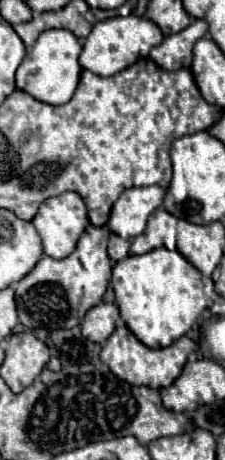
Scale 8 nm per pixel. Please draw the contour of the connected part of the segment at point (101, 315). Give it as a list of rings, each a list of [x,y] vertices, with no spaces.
[[[106,302],[96,304],[92,310],[88,310],[88,314],[81,322],[83,338],[91,342],[104,342],[114,332],[118,316],[120,314],[116,304],[106,304]]]

